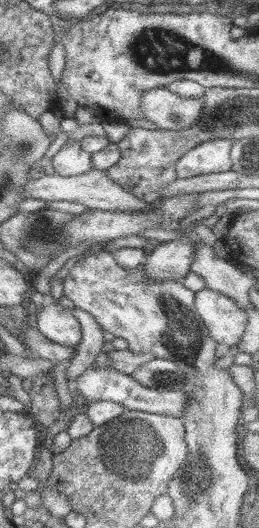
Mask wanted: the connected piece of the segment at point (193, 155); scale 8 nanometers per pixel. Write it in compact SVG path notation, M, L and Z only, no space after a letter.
M227 138L212 139L188 150L174 166L177 178L229 171L232 168L232 143L233 141Z

